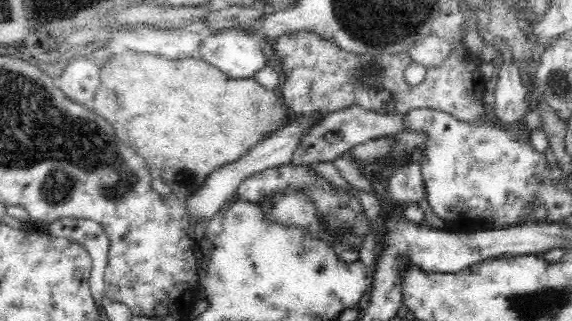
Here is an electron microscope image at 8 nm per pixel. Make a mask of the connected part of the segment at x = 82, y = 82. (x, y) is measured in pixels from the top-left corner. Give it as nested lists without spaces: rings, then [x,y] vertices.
[[[74,57],[64,73],[62,73],[62,91],[66,93],[66,96],[70,97],[70,100],[74,100],[74,103],[92,103],[94,93],[98,91],[98,85],[100,85],[100,79],[98,79],[100,71],[94,63],[90,63],[88,59],[84,57]]]

